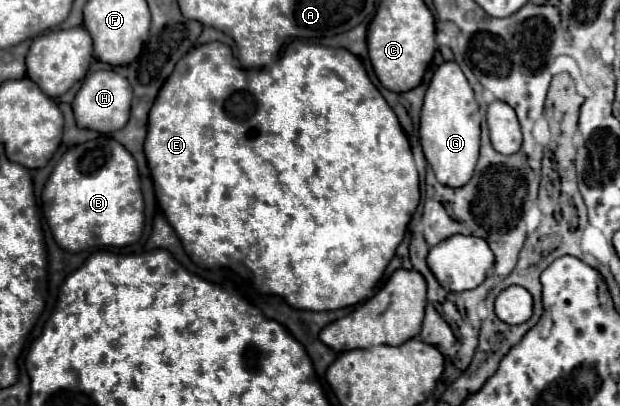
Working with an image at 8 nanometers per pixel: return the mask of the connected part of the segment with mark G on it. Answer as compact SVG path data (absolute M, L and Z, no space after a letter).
M456 61L442 63L430 81L420 111L420 143L442 185L456 189L470 181L480 149L480 113L474 91Z

